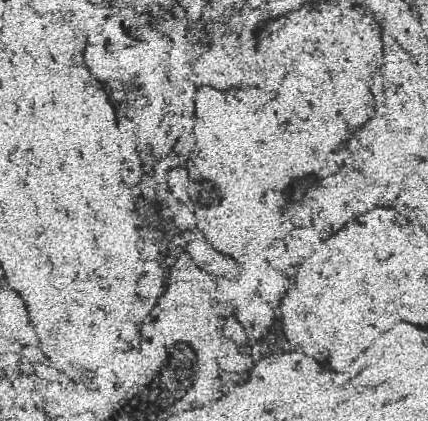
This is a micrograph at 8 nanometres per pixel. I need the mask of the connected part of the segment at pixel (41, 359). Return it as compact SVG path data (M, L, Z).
M31 348L31 350L25 350L23 352L23 360L25 362L29 362L29 364L33 364L33 366L37 366L37 364L47 364L47 358L43 356L43 352L37 348Z

